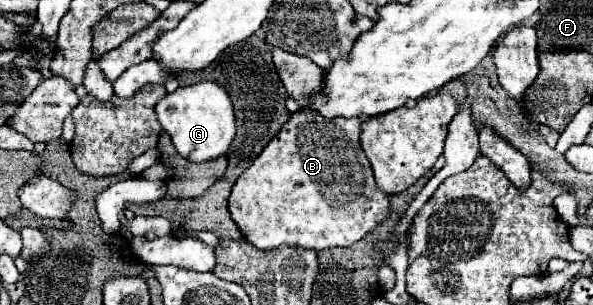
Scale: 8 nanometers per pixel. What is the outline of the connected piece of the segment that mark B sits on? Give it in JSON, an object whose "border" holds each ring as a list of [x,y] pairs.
{"border":[[[301,109],[281,127],[269,141],[253,165],[241,173],[229,197],[229,211],[239,225],[243,237],[259,249],[275,249],[279,245],[299,245],[321,251],[327,247],[349,247],[371,233],[391,213],[389,197],[375,185],[369,159],[361,143],[361,119],[337,117],[327,119],[311,109]]]}

